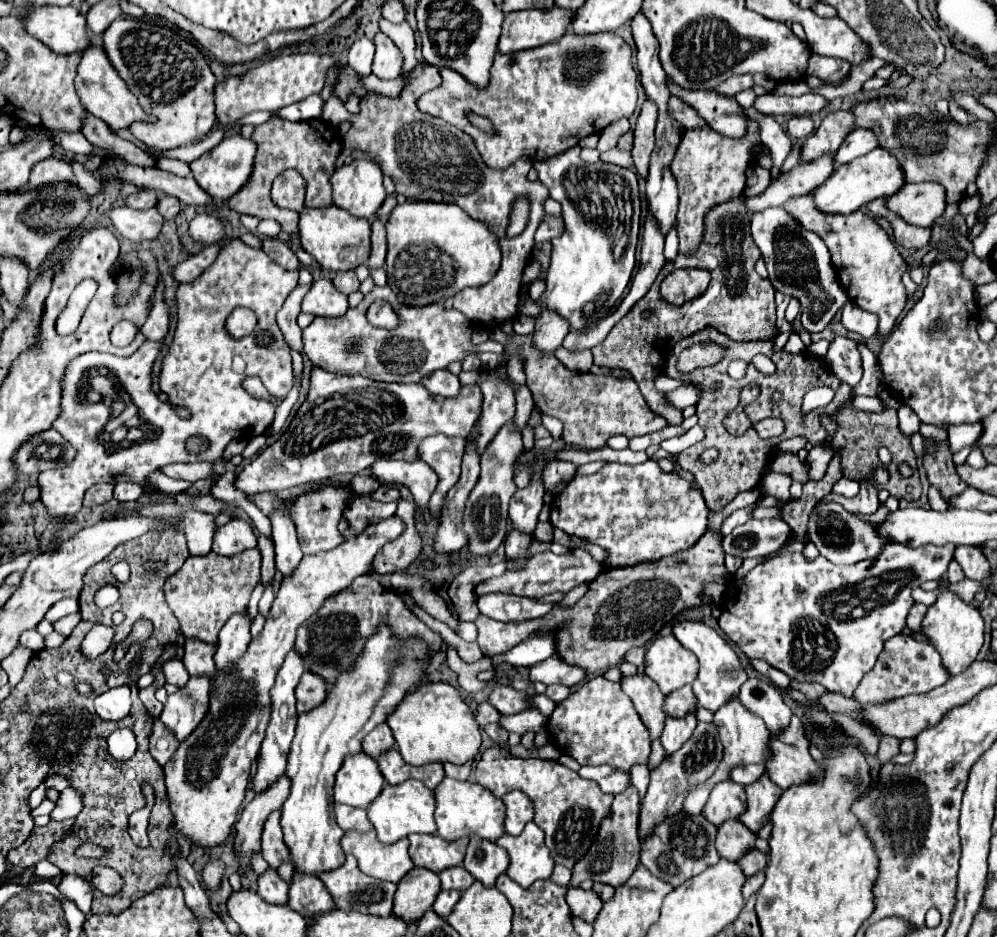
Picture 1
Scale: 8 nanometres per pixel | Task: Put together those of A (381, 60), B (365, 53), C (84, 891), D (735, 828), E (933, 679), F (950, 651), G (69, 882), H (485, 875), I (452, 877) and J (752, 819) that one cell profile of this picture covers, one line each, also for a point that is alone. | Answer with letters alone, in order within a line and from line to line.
A
B
C G
D
E
F
H
I
J

